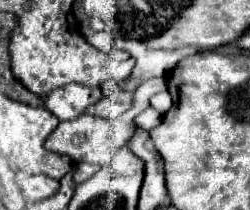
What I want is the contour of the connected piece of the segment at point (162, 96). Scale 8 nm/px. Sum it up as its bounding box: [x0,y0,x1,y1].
[151,92,171,114]

